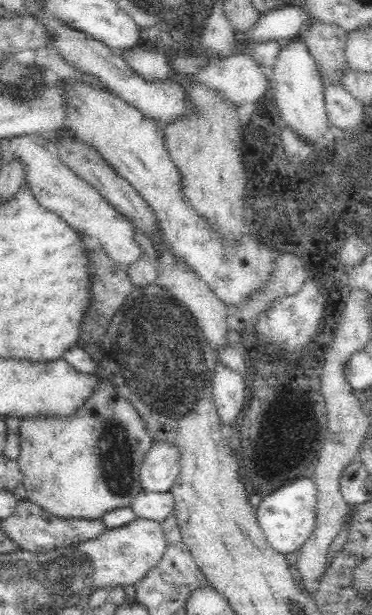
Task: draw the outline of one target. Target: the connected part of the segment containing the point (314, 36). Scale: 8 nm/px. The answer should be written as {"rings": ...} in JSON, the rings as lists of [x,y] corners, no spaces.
{"rings":[[[314,21],[306,25],[298,38],[306,44],[308,52],[317,64],[323,82],[342,80],[346,62],[346,31],[338,25]]]}

